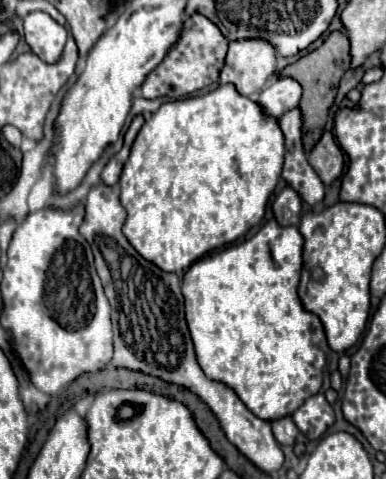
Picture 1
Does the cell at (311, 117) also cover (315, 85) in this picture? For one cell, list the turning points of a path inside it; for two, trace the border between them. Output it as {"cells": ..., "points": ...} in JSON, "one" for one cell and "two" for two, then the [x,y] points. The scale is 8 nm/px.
{"cells":"one","points":[[315,101]]}

